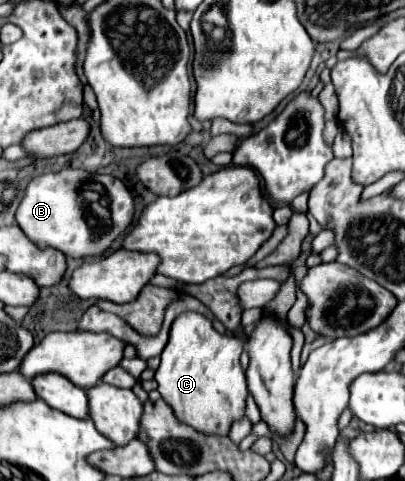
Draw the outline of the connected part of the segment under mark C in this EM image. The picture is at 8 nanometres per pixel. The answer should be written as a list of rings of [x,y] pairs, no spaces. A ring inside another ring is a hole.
[[[185,312],[173,322],[155,380],[159,394],[179,422],[209,436],[227,436],[231,424],[245,416],[249,390],[245,370],[239,364],[241,352],[243,342],[237,336],[219,334],[211,322],[197,312]]]

